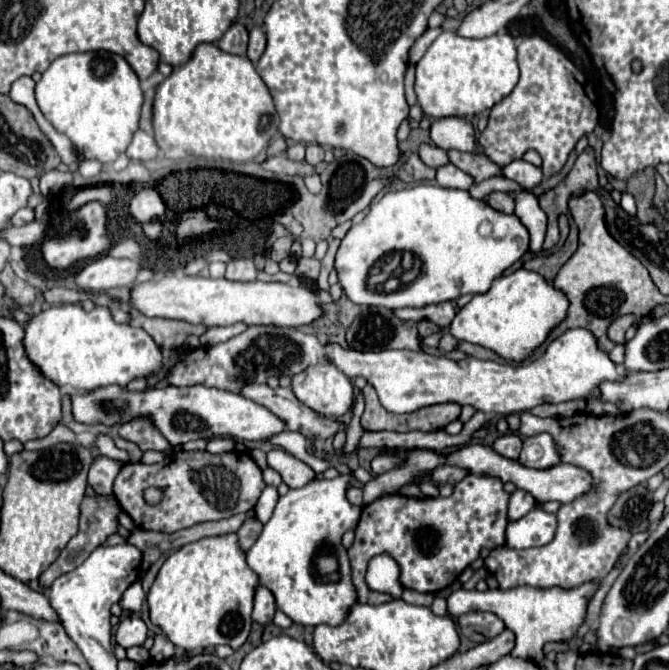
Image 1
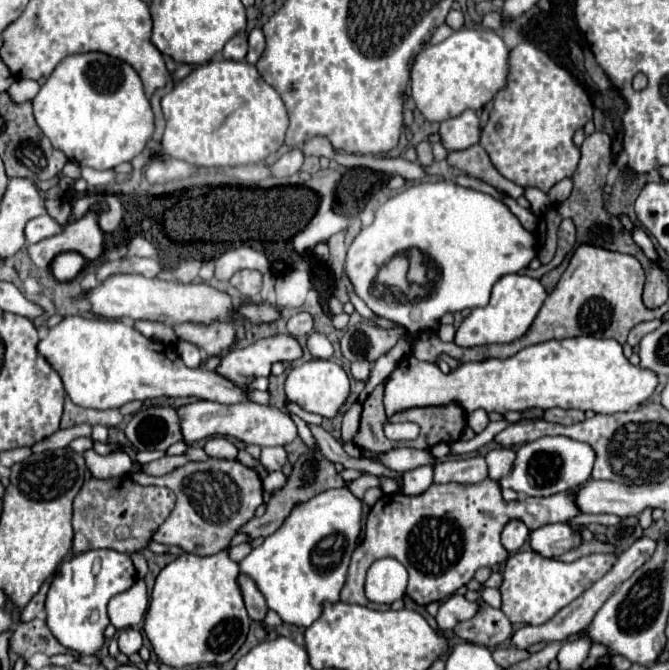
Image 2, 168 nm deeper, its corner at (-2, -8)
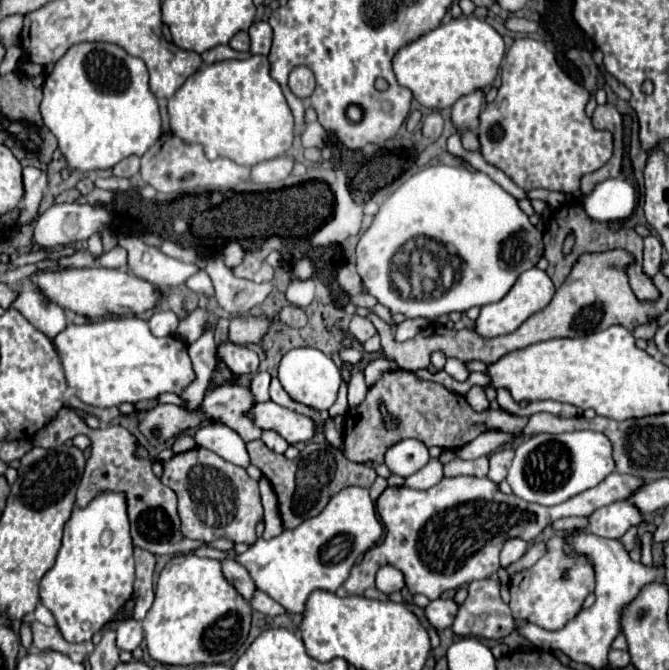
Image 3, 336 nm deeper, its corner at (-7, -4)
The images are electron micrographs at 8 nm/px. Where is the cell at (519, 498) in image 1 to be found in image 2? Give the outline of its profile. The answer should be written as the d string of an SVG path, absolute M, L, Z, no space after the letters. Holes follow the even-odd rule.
M513 520L511 524L505 526L503 534L501 534L501 544L503 548L509 552L509 554L515 554L519 552L519 548L527 542L527 536L529 536L529 530L523 522L517 522Z

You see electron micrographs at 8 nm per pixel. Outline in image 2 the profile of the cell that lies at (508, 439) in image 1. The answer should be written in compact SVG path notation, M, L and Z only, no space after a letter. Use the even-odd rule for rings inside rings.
M495 448L485 456L485 460L489 466L489 478L499 482L511 470L511 464L515 460L515 452L511 448Z

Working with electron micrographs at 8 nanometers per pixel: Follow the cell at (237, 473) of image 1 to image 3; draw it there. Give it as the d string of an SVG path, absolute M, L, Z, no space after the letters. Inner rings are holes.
M192 448L164 462L160 480L178 496L178 514L182 522L180 532L186 538L200 542L214 542L216 538L228 538L232 542L244 544L256 542L258 536L254 528L262 518L260 490L258 482L252 480L244 468L220 458L206 448Z

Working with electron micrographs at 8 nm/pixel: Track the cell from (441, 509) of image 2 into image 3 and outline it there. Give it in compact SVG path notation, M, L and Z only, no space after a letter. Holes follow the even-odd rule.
M612 472L596 488L588 488L588 492L580 492L580 496L572 496L572 500L552 508L528 504L514 494L502 494L492 480L476 476L442 478L428 490L412 490L406 486L386 488L376 500L384 536L364 554L362 562L352 568L350 578L336 590L336 594L386 601L388 596L374 586L374 574L380 566L394 564L404 572L406 588L412 594L424 594L430 600L436 600L446 590L498 572L500 550L508 538L520 536L530 542L554 520L564 516L590 516L604 504L628 498L640 484L644 484L644 480L636 476Z

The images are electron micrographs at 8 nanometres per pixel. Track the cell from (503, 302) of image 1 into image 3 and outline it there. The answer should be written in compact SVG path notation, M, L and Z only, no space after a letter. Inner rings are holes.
M536 266L522 272L518 276L518 280L514 282L514 286L510 288L510 292L496 304L486 304L482 310L480 310L480 316L476 320L476 334L482 336L482 338L496 338L496 336L502 336L502 334L510 334L514 332L520 324L524 324L524 320L528 320L534 312L542 310L554 296L554 284L552 280L548 278L546 272L538 270Z

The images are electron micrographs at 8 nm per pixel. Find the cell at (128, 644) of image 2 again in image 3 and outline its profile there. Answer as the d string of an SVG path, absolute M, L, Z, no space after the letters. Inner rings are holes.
M124 620L116 630L116 644L120 650L136 650L144 640L144 630L140 620Z

